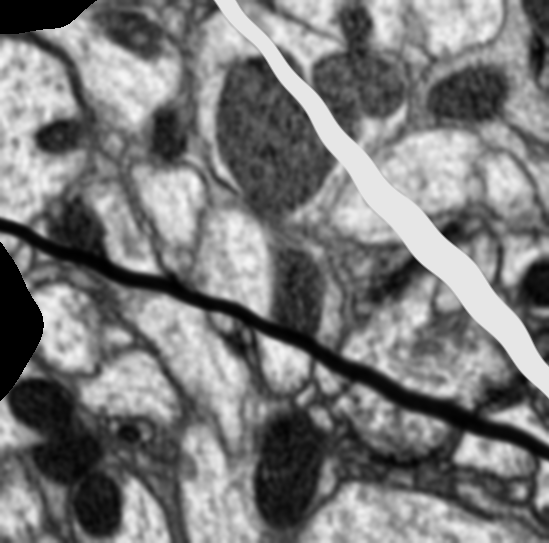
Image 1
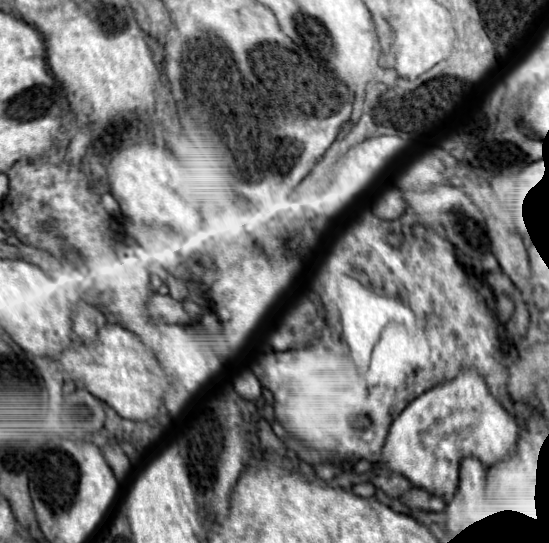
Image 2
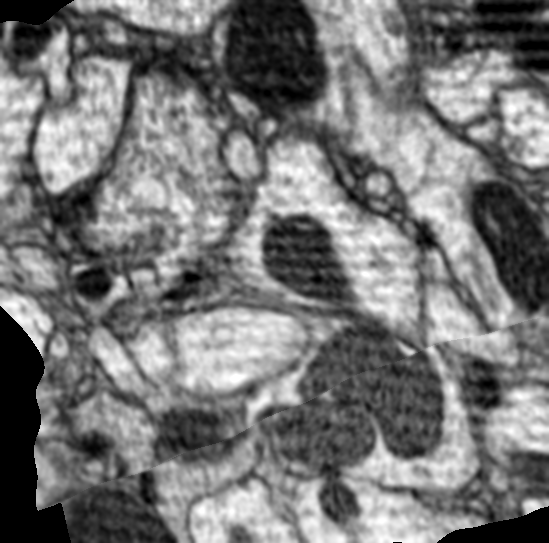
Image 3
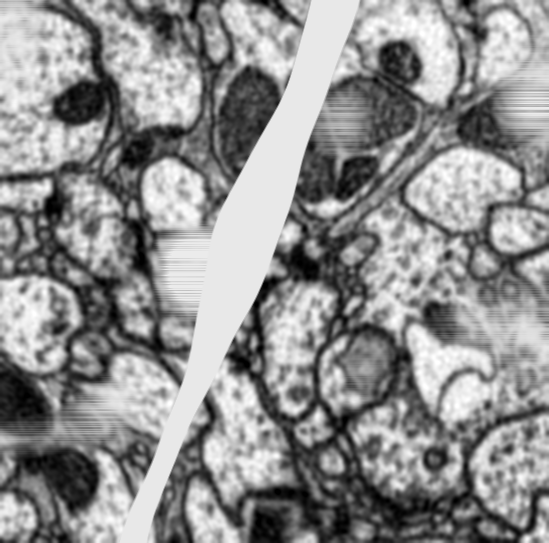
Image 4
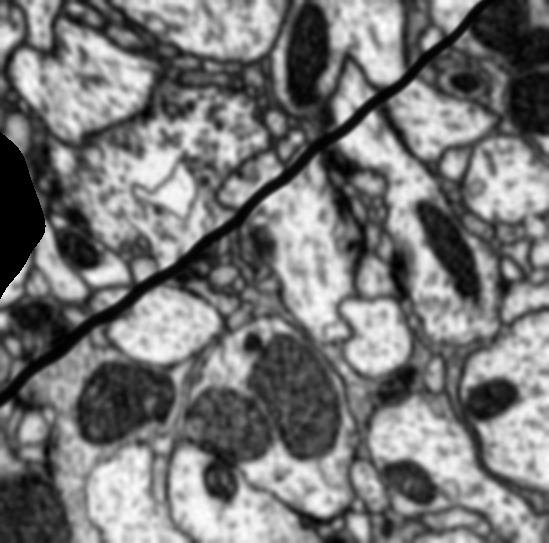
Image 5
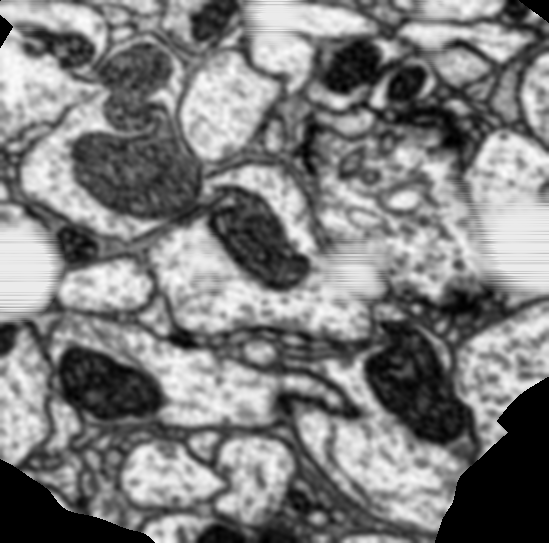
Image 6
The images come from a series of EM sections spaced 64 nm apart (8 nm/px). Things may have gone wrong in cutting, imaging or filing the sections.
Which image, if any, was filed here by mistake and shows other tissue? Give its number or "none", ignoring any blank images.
none

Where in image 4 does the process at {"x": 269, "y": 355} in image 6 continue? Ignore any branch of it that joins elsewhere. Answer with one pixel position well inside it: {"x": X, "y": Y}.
{"x": 180, "y": 332}

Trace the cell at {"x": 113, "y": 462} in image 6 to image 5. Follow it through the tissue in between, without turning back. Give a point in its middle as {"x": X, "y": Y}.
{"x": 506, "y": 233}

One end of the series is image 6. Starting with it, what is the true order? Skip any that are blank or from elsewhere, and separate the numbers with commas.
6, 3, 1, 5, 2, 4

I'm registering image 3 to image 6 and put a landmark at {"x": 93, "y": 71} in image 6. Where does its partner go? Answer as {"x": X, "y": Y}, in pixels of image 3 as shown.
{"x": 340, "y": 473}

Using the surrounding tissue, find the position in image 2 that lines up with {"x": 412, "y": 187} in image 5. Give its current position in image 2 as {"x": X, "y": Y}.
{"x": 123, "y": 297}

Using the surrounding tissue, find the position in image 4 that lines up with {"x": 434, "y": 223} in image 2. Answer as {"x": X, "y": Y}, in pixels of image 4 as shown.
{"x": 524, "y": 282}

